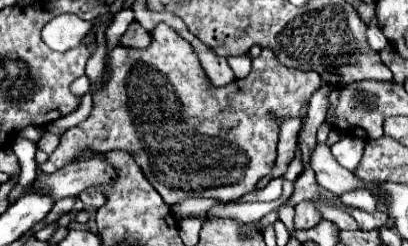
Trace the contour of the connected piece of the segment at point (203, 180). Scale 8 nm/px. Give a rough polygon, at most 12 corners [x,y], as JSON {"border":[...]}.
{"border":[[168,25],[114,47],[42,173],[124,149],[166,205],[234,201],[320,88],[270,49],[208,83]]}

